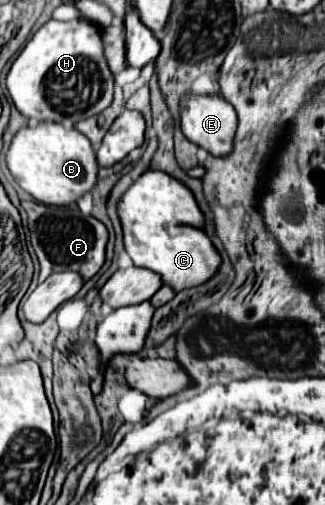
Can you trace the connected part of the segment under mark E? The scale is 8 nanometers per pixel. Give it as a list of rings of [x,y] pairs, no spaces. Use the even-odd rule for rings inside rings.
[[[186,94],[180,100],[180,128],[188,140],[206,148],[214,156],[224,156],[232,150],[232,138],[238,120],[232,104],[220,94]]]

